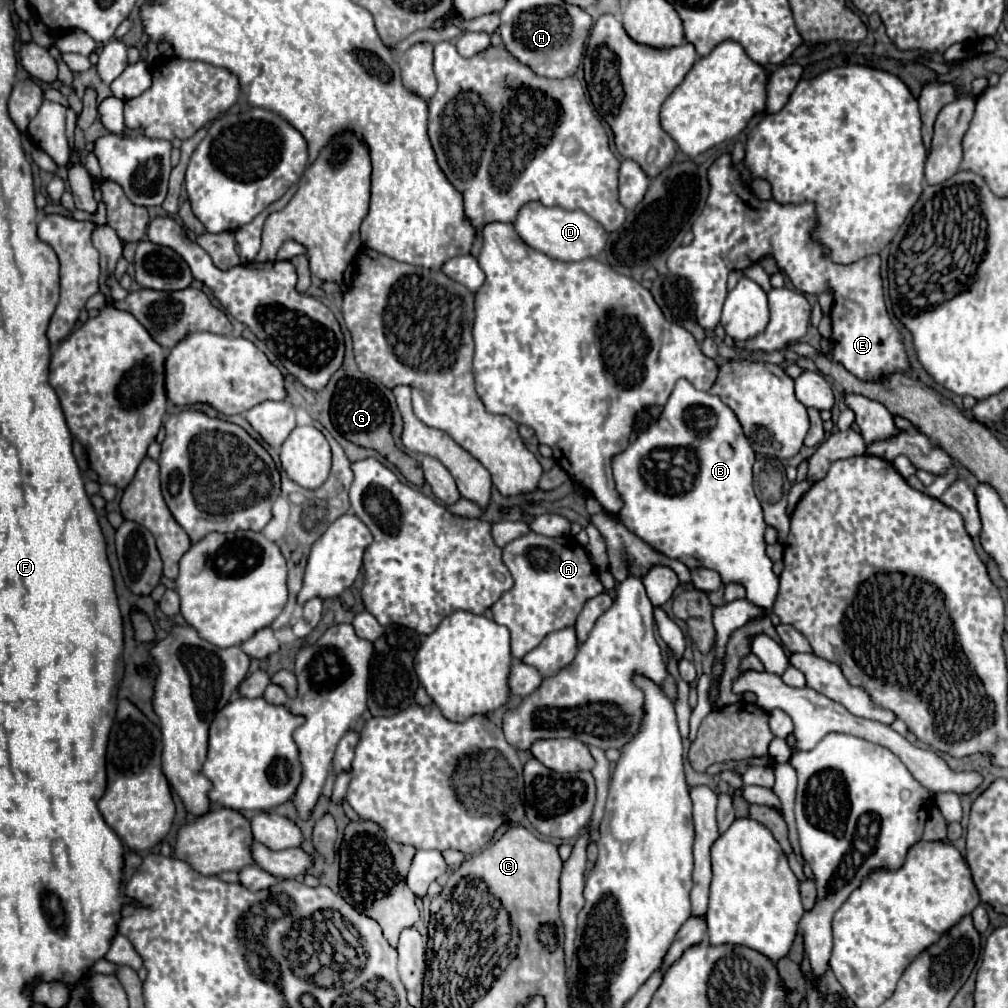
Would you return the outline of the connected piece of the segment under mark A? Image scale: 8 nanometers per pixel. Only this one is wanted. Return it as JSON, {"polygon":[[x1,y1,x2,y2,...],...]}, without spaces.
{"polygon":[[534,531,514,539,502,549,506,567,514,577,514,587,494,603,494,621,508,627,512,635,512,655,518,659,540,645,552,633,576,623,586,601,604,593,604,585,586,549,574,537,544,537]]}

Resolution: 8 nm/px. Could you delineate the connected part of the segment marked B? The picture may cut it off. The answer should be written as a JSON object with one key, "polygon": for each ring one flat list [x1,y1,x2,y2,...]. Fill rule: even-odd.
{"polygon":[[680,379,664,405,660,419,622,453,612,457,612,473,616,491,622,499,618,517,628,531,650,543,666,557,686,563,690,569,716,569,724,585,742,585,746,589,746,599,760,607,777,626,780,619,774,613,774,603,778,597,778,577,772,573,772,559,764,551,766,521,754,493,754,461,756,453,750,447,734,411,730,411,730,407,718,395,698,391,692,387,692,383]]}

